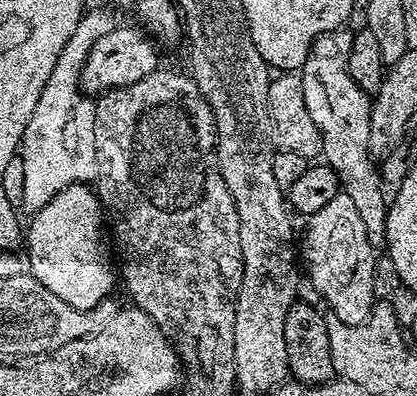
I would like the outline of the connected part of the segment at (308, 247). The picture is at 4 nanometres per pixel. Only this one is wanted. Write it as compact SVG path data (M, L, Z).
M339 190L323 208L317 210L308 219L308 226L305 238L301 240L301 260L306 277L313 282L314 289L317 290L320 299L329 304L330 313L337 317L345 325L361 325L371 316L371 312L377 302L375 297L375 249L368 240L365 232L365 224L361 219L361 214L357 211L357 206L353 203L353 198Z

